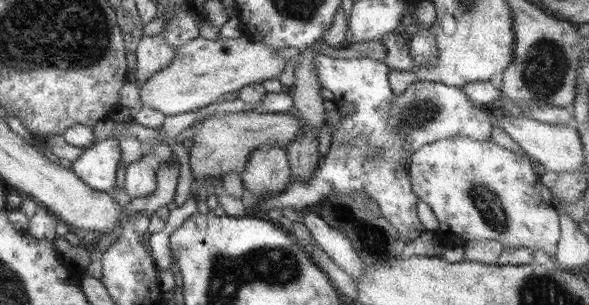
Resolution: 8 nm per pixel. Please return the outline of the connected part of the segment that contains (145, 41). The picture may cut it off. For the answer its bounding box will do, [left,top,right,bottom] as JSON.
[133,33,176,85]

